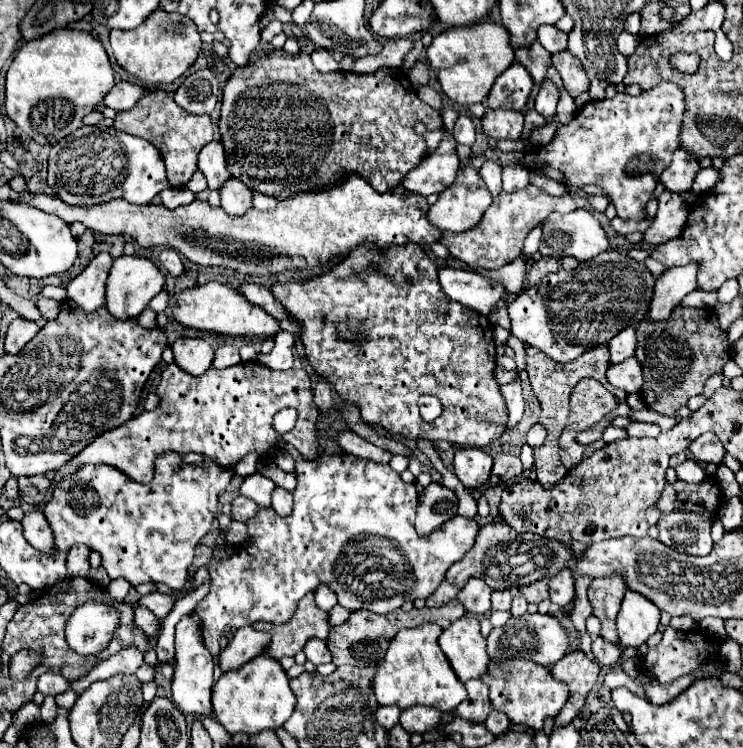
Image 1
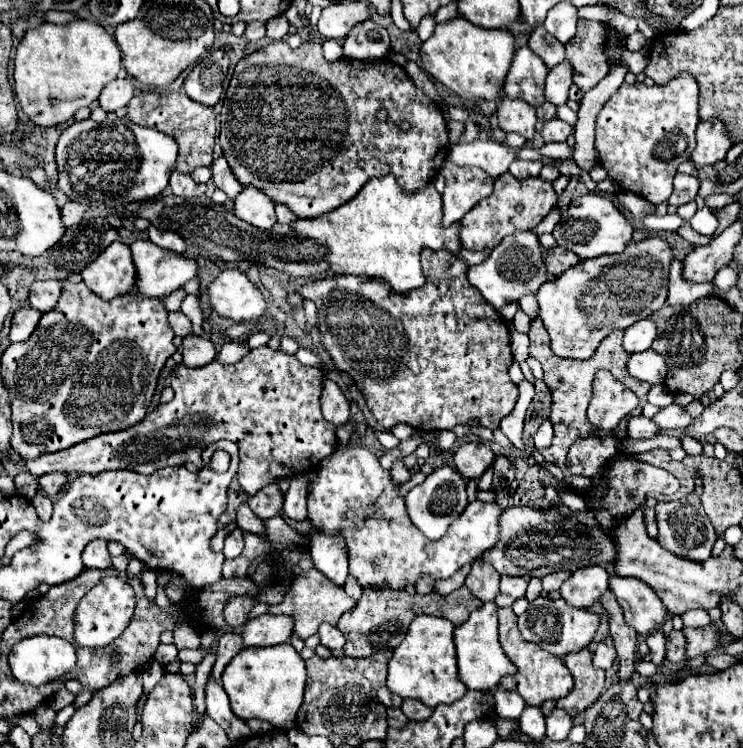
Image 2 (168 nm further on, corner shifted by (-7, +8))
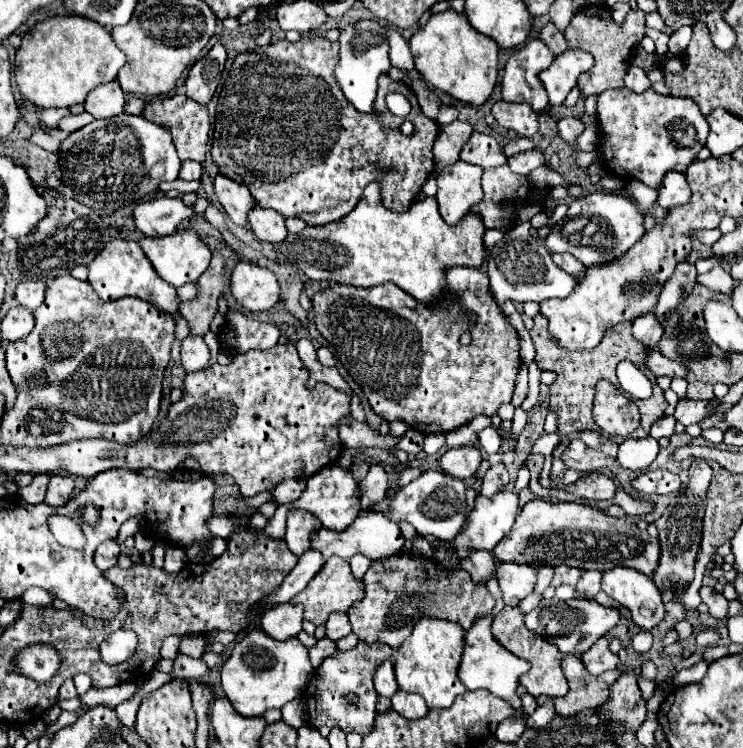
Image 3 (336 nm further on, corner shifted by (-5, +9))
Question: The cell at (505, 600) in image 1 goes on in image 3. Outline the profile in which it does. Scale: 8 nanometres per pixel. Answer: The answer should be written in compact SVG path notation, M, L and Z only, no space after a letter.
M501 563L497 569L497 579L505 605L515 607L523 597L527 597L533 591L535 569L529 565Z

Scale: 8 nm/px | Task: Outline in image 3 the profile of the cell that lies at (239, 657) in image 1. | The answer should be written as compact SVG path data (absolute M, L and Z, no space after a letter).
M283 603L263 613L261 631L277 641L285 641L297 637L297 633L301 631L301 621L303 621L301 607L293 603Z

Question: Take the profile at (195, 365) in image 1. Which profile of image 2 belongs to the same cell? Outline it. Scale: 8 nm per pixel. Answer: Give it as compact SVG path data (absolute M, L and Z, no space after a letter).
M189 334L183 338L183 364L189 368L199 368L199 366L207 366L209 362L215 360L215 346L211 340L197 336L197 334Z

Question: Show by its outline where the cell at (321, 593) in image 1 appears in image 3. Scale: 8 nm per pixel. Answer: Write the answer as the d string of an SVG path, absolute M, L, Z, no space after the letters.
M329 465L329 467L323 467L321 471L317 471L317 475L311 475L307 479L307 487L305 487L303 495L297 499L297 503L293 503L293 507L315 515L325 529L345 531L353 523L353 519L357 517L357 513L361 509L359 485L355 483L353 475L349 475L349 471L341 469L339 465Z

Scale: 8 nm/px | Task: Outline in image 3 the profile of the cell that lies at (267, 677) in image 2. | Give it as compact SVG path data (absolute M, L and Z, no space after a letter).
M253 629L233 647L229 659L223 663L221 687L237 713L243 717L259 717L269 709L281 709L289 701L297 699L311 675L313 665L309 661L309 653L297 637L275 641L263 631Z

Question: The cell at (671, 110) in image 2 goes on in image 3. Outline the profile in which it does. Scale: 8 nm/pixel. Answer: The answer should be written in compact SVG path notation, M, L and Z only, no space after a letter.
M627 87L603 91L597 101L597 121L599 121L599 131L601 131L597 157L601 165L605 165L607 171L615 177L639 179L653 189L659 189L663 177L669 171L683 173L689 167L689 163L695 159L695 155L705 147L705 139L709 133L709 125L693 99L659 95L653 89L647 89L643 93L629 91Z

